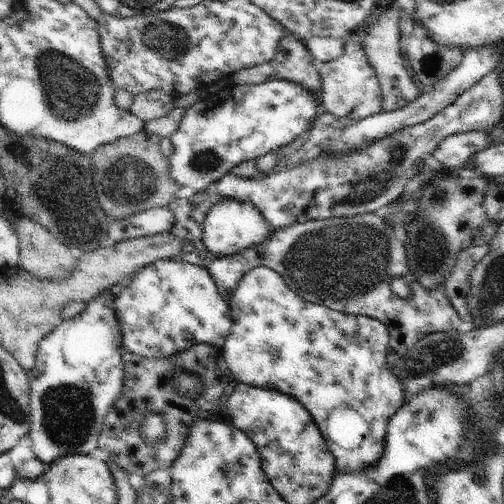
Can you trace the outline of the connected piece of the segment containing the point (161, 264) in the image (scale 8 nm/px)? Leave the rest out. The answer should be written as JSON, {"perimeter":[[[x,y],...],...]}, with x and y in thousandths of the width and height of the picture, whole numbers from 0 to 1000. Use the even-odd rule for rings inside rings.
{"perimeter":[[[317,514],[290,526],[240,565],[226,595],[226,623],[242,655],[248,698],[270,700],[302,712],[333,712],[381,690],[387,683],[417,683],[438,692],[460,651],[454,603],[437,587],[421,546],[409,530],[363,520],[357,514]]]}

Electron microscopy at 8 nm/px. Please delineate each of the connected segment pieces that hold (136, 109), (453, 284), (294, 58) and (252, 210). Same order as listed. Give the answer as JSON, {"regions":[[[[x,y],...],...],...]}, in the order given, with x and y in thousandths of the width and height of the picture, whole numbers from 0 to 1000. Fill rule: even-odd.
{"regions":[[[[310,177],[268,190],[258,218],[292,244],[333,230],[347,214],[345,196],[333,185]]],[[[964,486],[937,488],[929,496],[909,500],[909,516],[905,516],[893,548],[881,560],[883,585],[913,625],[915,637],[921,641],[921,653],[937,645],[937,629],[929,623],[929,607],[925,607],[925,587],[929,587],[929,571],[933,571],[933,563],[929,563],[933,540],[952,520],[952,514],[964,508],[968,496],[972,496],[972,490]]],[[[569,63],[556,79],[548,111],[542,111],[540,119],[464,145],[456,153],[456,165],[500,169],[556,155],[587,163],[611,183],[633,185],[637,155],[625,125],[605,83],[587,67]]],[[[440,395],[411,423],[405,437],[401,480],[409,488],[411,506],[444,512],[476,504],[496,488],[512,488],[544,464],[546,454],[532,444],[530,435],[514,413],[500,401]]]]}

